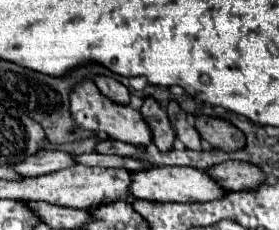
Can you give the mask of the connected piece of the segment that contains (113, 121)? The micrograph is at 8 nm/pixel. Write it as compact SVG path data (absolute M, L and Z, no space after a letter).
M84 78L80 84L74 86L74 90L70 94L70 114L72 114L74 122L78 126L82 126L84 130L106 132L114 140L130 142L136 146L148 146L152 142L150 128L146 126L142 114L138 110L134 110L130 104L122 106L122 104L110 102L106 96L102 96L102 92L96 88L96 84L90 78Z

